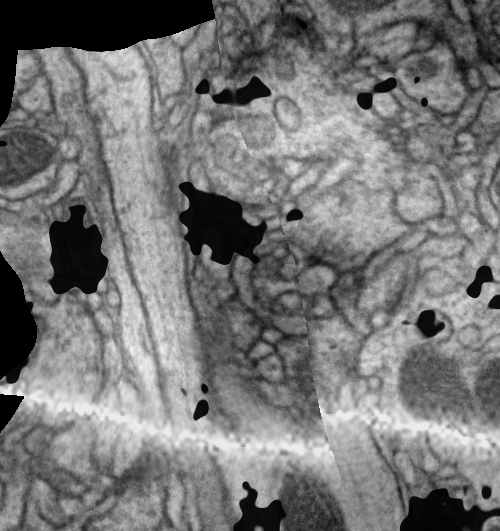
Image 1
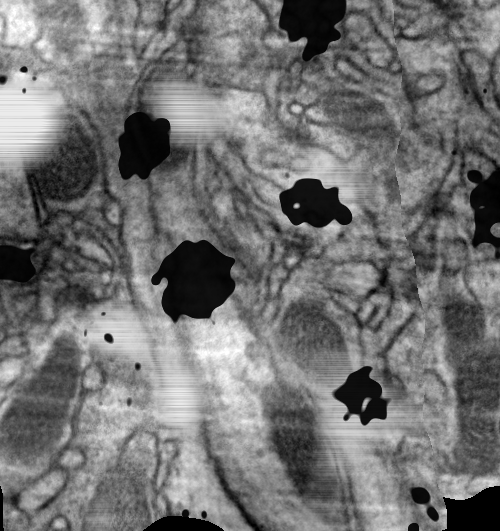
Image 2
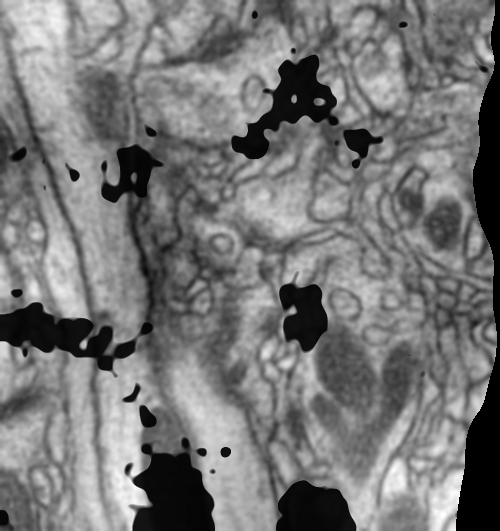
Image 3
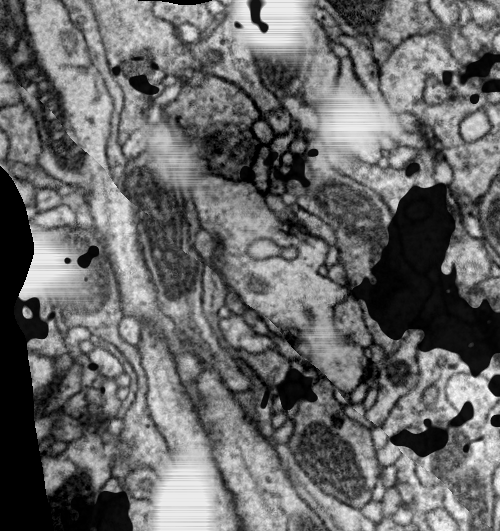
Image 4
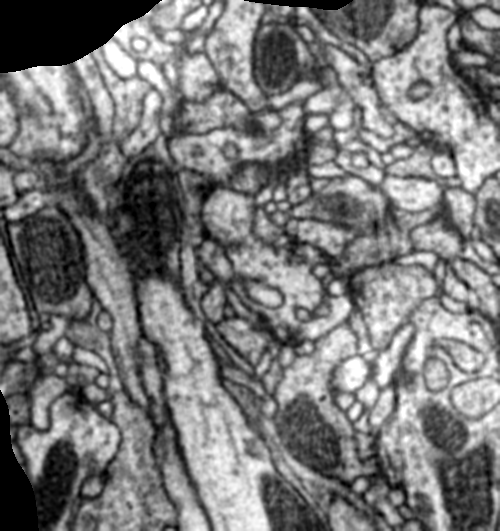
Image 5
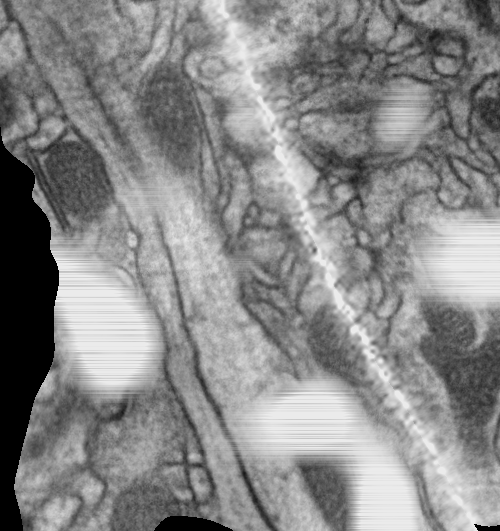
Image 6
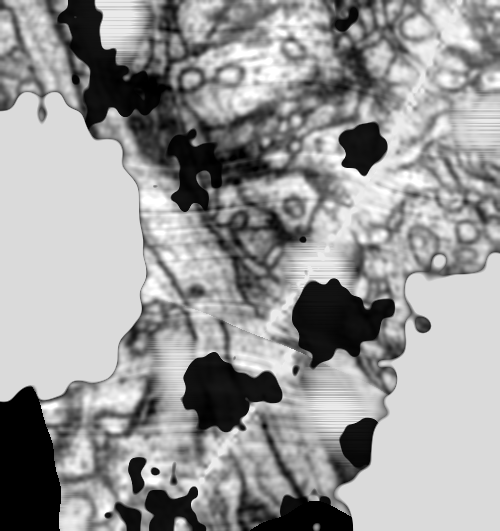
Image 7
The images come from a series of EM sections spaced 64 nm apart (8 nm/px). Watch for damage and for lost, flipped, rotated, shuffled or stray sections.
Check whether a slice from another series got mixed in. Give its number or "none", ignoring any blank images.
none

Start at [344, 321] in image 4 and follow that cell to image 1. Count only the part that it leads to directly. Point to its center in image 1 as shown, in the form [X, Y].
[318, 352]

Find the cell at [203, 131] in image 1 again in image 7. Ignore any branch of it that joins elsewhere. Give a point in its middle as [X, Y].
[176, 48]

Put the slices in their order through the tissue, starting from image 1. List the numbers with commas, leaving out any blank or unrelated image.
1, 3, 7, 6, 5, 2, 4

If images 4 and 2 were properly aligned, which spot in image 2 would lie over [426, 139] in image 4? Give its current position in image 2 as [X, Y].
[439, 6]

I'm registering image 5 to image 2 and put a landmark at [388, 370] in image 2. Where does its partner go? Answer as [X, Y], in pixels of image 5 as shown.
[379, 461]

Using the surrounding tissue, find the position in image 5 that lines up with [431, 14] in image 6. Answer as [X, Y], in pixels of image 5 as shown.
[430, 113]

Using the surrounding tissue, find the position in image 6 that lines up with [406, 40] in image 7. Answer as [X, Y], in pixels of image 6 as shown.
[407, 6]

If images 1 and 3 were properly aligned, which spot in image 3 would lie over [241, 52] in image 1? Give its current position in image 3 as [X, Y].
[214, 35]

